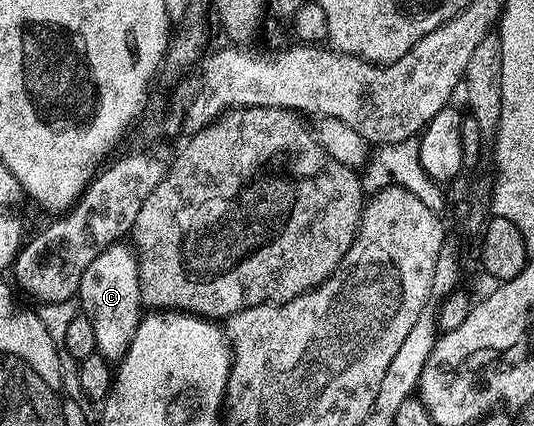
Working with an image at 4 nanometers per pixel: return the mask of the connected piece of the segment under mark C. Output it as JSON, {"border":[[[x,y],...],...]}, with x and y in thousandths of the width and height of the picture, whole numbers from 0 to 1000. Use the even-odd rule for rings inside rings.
{"border":[[[223,568],[202,577],[195,596],[180,596],[165,634],[157,634],[157,653],[150,653],[142,704],[150,716],[152,739],[172,756],[172,784],[180,784],[182,833],[208,850],[228,845],[240,812],[247,812],[247,793],[270,739],[258,608],[242,570]]]}

